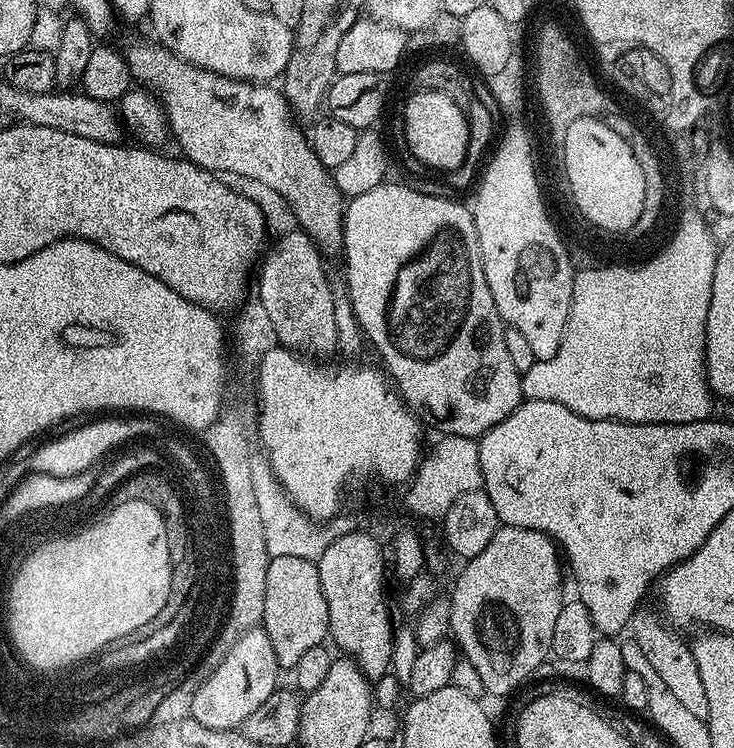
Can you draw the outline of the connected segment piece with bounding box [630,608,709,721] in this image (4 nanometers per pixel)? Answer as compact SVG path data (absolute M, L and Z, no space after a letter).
M646 608L637 609L630 625L631 637L636 645L641 647L642 654L648 659L650 666L657 671L662 682L669 687L673 695L677 696L678 702L696 718L707 721L709 707L706 690L703 689L702 678L699 677L691 647L687 641L682 642L676 636L678 634L670 629L658 614L657 616Z

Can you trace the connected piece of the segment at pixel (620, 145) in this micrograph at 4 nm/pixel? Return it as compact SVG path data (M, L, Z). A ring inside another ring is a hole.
M582 119L573 124L570 138L566 141L565 164L574 200L594 226L624 232L644 214L646 181L642 167L635 158L629 139L615 133L607 120L596 124Z

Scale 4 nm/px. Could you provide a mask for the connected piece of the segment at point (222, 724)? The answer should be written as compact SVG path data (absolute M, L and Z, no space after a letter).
M263 627L250 629L230 648L230 654L226 654L218 670L203 677L200 689L192 696L191 719L214 730L231 732L239 729L246 718L250 718L250 714L276 692L276 675L281 672L280 663L274 658L274 646L270 646L270 638L266 638Z

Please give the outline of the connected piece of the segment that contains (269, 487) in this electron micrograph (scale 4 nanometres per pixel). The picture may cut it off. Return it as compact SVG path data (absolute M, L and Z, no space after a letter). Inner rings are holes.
M256 462L252 465L254 498L258 501L258 514L262 517L262 530L266 534L266 550L269 557L306 558L319 562L326 554L326 546L334 539L334 532L328 526L321 526L292 502L277 482L275 474L267 463Z

